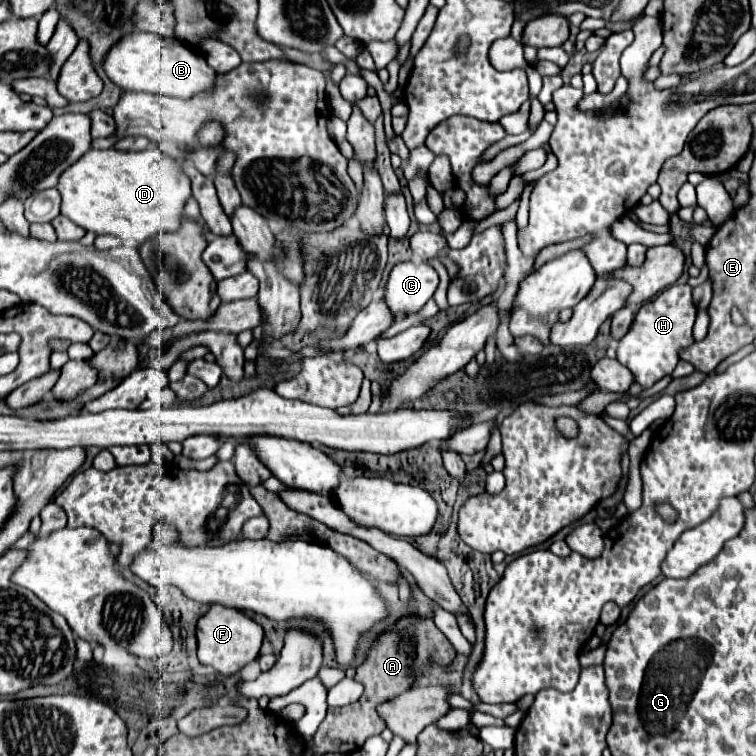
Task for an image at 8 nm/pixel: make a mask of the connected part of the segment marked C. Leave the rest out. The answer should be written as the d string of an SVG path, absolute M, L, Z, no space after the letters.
M401 262L391 270L383 298L395 320L405 318L423 308L423 304L433 296L437 284L439 276L431 264Z

